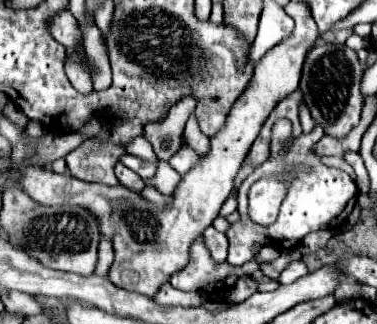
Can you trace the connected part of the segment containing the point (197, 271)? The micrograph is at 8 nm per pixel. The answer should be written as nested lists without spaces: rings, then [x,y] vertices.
[[[199,237],[199,243],[195,243],[191,249],[191,263],[179,271],[179,275],[173,275],[169,283],[181,291],[207,291],[209,287],[229,279],[235,283],[241,277],[251,277],[257,269],[257,261],[245,263],[243,267],[227,267],[227,263],[215,263],[203,245],[203,237]]]

